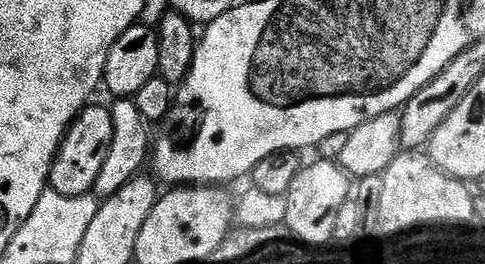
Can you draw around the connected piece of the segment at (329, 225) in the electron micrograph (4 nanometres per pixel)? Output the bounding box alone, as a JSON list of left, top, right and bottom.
[284,159,352,245]

